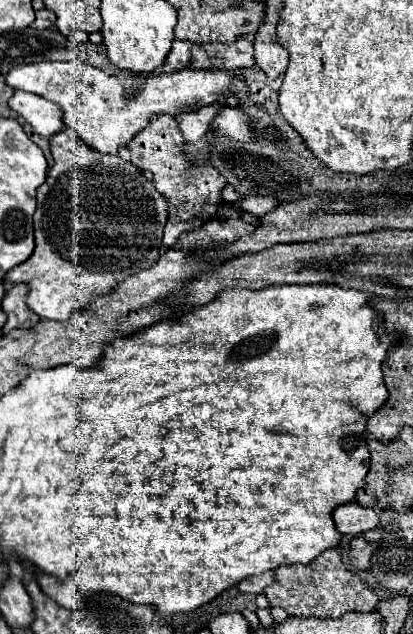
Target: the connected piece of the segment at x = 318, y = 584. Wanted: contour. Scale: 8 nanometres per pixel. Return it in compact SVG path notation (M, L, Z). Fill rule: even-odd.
M339 548L325 550L311 564L291 564L279 566L275 570L275 582L263 590L271 606L287 610L291 616L315 616L315 618L337 618L351 610L355 612L373 612L377 606L375 592L359 580L351 570L341 562Z

